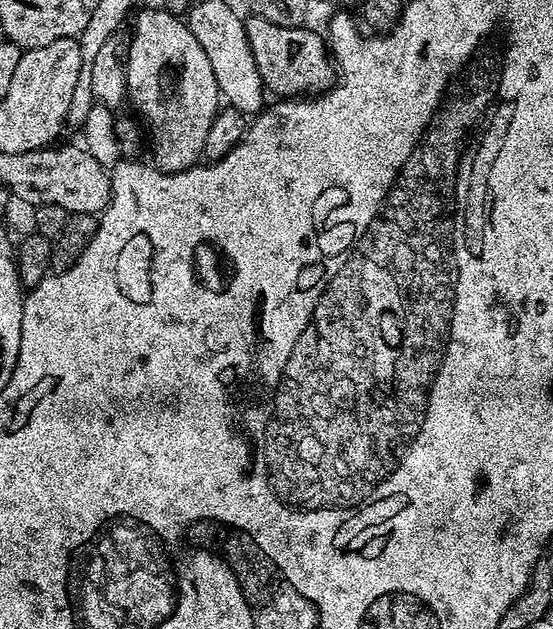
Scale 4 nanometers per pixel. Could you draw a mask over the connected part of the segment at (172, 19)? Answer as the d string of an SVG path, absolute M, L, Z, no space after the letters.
M148 8L145 12L135 13L137 16L136 25L132 28L132 41L126 44L127 99L130 102L132 100L133 106L144 115L147 135L148 132L152 135L151 159L155 167L162 172L185 172L188 168L196 167L204 155L206 134L210 134L210 126L221 107L222 97L214 70L210 70L206 50L198 46L198 38L194 38L187 23L179 15L161 8Z

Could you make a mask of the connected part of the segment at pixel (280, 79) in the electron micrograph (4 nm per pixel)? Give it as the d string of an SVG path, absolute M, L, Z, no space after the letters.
M255 14L243 17L246 38L258 66L265 89L276 98L304 98L309 94L323 94L338 80L338 72L330 55L325 37L311 32L308 26L291 28L272 24Z

